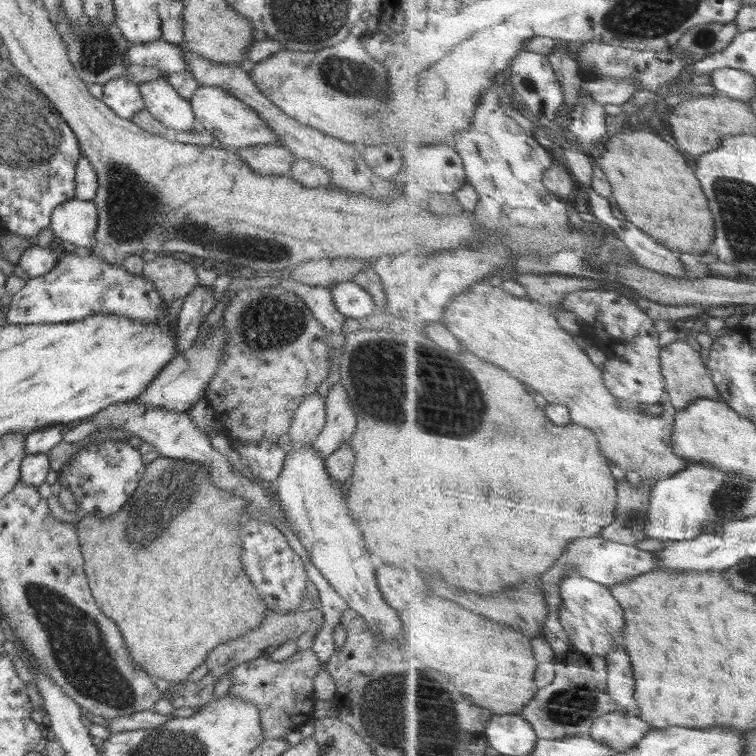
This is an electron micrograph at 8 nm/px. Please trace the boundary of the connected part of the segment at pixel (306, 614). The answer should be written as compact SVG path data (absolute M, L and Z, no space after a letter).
M320 609L295 611L294 613L287 613L282 615L266 614L261 626L257 630L244 634L244 636L237 639L229 640L224 644L216 645L212 652L208 654L205 664L210 669L211 676L219 681L226 672L238 666L239 664L257 659L269 653L269 651L281 645L285 641L294 638L298 649L310 649L312 642L314 642L316 635L324 625L324 613Z

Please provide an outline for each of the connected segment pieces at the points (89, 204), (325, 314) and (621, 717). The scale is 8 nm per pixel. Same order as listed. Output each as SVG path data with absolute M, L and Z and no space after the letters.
M71 199L54 208L50 228L60 243L72 243L81 251L94 246L98 214L93 201Z
M293 275L292 281L290 278L278 283L277 286L286 289L286 291L292 291L300 296L300 299L304 299L308 309L312 311L313 315L320 318L321 325L327 331L338 332L338 334L344 333L346 318L338 315L332 293L326 286L308 285Z
M616 711L596 719L590 735L618 753L626 753L643 741L651 730L651 724L641 716Z

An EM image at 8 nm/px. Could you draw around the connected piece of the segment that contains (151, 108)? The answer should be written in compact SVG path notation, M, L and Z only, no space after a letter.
M166 78L144 82L137 88L145 109L167 128L174 132L188 133L198 126L190 102L181 98Z

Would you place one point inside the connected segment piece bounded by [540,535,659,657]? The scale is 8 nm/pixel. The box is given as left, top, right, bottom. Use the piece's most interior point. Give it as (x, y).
(611, 563)

